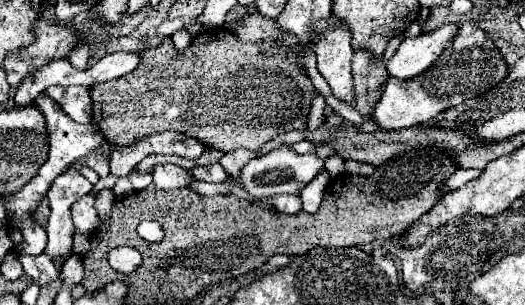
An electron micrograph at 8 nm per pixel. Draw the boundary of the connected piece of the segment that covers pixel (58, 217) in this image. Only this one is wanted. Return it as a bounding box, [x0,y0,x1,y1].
[44,165,92,259]

